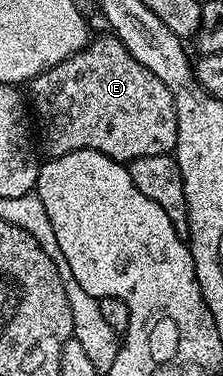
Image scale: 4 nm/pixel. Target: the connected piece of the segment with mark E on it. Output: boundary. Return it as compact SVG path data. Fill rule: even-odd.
M105 34L89 39L81 52L58 62L30 82L30 112L38 140L44 143L49 157L70 154L74 150L98 150L110 158L127 162L134 158L146 158L154 154L169 155L176 146L176 111L170 90L122 42L117 36Z

